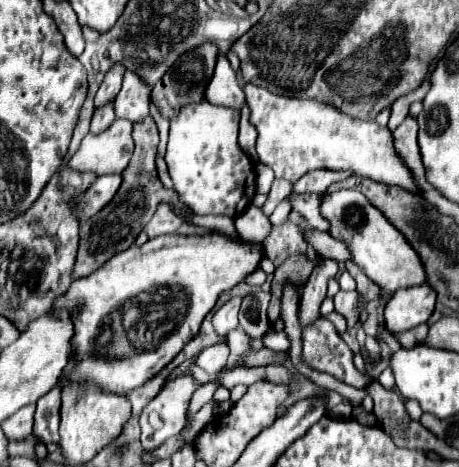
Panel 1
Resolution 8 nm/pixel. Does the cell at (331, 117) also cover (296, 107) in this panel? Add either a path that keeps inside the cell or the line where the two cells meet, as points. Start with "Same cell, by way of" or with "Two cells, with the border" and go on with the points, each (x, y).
Same cell, by way of (314, 115)

